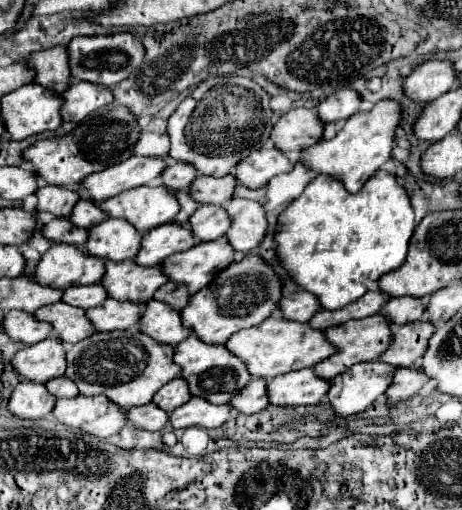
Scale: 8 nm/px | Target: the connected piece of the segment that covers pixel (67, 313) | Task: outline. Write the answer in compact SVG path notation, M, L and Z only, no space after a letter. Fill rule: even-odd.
M56 302L42 306L34 312L38 320L46 320L54 326L54 330L60 334L60 340L64 342L80 342L82 338L96 334L94 324L86 318L86 310L70 306L66 302Z

